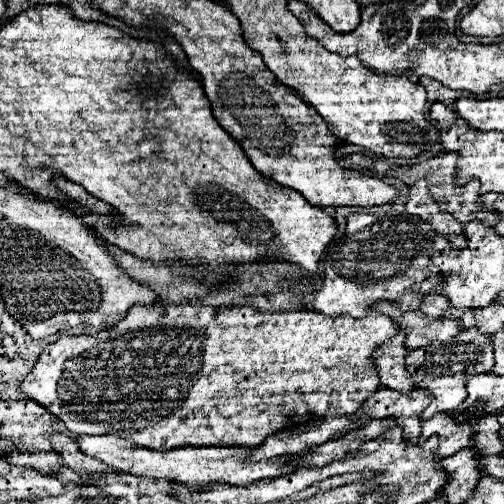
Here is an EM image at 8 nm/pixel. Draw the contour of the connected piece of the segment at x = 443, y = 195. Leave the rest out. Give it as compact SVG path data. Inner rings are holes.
M439 154L431 160L421 162L431 196L435 198L435 202L441 206L443 212L449 212L461 224L479 220L487 226L493 226L499 218L495 214L485 216L483 206L479 208L477 204L479 180L471 180L469 184L459 186L455 176L455 162L457 154Z

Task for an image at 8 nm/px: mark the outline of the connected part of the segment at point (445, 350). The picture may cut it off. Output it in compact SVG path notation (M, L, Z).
M477 328L461 330L457 336L453 336L447 342L435 342L429 344L427 348L409 350L405 356L405 366L413 378L415 388L423 388L433 394L431 404L425 408L425 412L419 414L419 420L429 420L439 412L455 410L467 398L467 390L465 390L467 378L473 374L489 372L493 364L495 360L493 360L493 348L489 336L479 334Z

